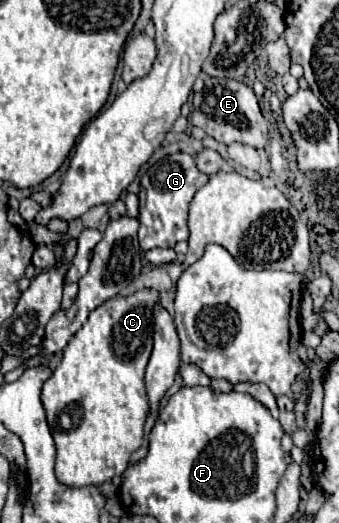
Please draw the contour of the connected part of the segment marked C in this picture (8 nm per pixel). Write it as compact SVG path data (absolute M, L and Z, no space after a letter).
M140 290L130 296L114 296L100 304L64 348L62 360L42 388L42 404L48 426L56 442L56 476L66 486L100 486L114 476L122 476L128 458L142 446L144 424L148 418L148 396L144 370L154 342L154 308L160 304L158 290Z

